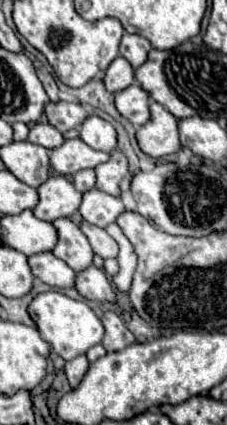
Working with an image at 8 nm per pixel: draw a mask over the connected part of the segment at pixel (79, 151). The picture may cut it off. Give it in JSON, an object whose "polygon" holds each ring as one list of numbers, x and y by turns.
{"polygon":[[69,139,61,147,49,151,51,167,61,175,73,175,81,169,97,167,109,159,109,153,95,151,81,139]]}

